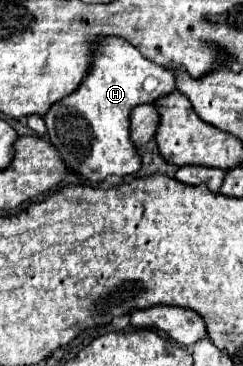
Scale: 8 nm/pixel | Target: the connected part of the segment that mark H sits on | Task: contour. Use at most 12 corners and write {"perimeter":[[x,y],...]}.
{"perimeter":[[120,37],[46,113],[70,173],[140,171],[130,113],[176,91],[174,73]]}

